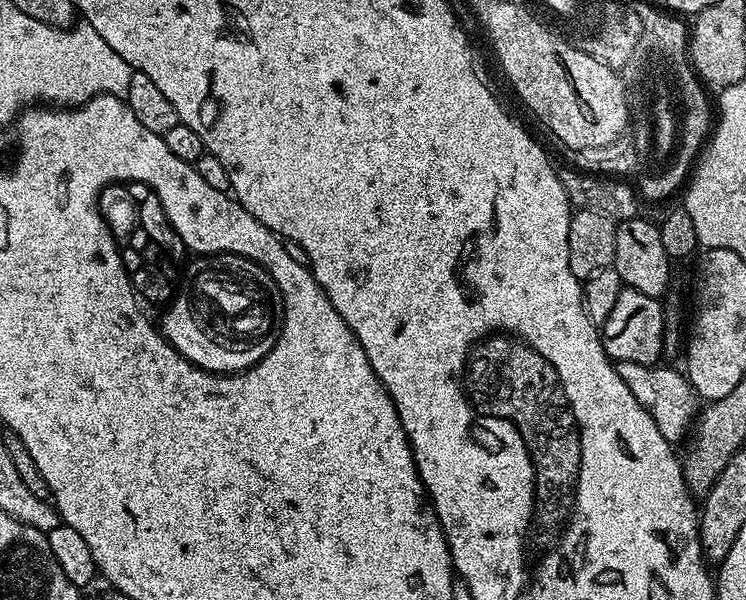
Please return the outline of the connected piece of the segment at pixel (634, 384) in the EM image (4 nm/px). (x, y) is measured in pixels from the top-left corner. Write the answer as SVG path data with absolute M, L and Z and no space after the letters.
M638 362L616 364L622 382L626 382L630 394L634 394L634 398L638 398L641 406L654 418L658 430L662 430L662 438L666 438L673 446L676 446L684 435L687 437L693 431L696 417L702 408L702 401L681 369L679 372L676 368L660 367Z

